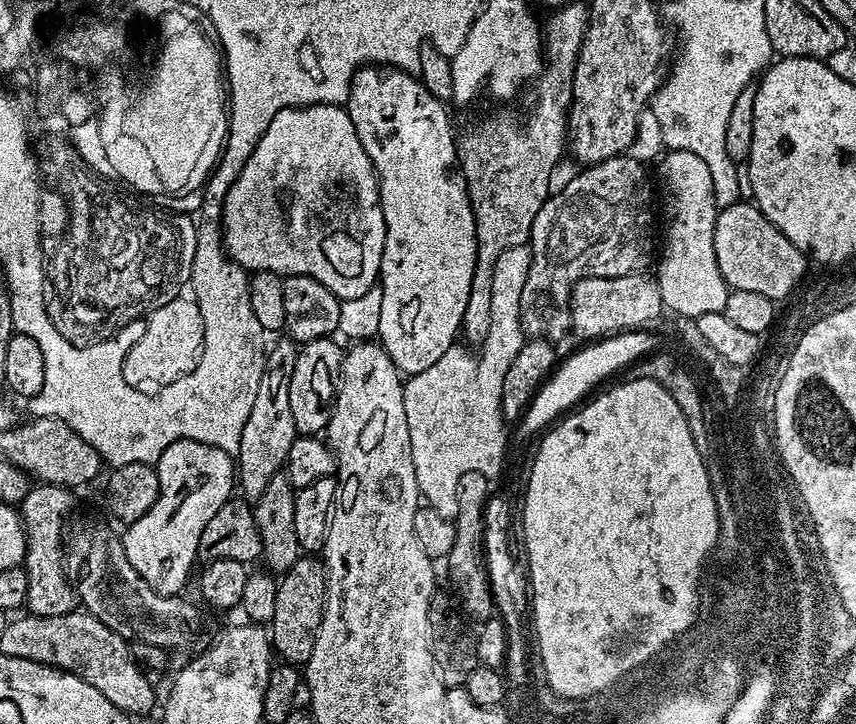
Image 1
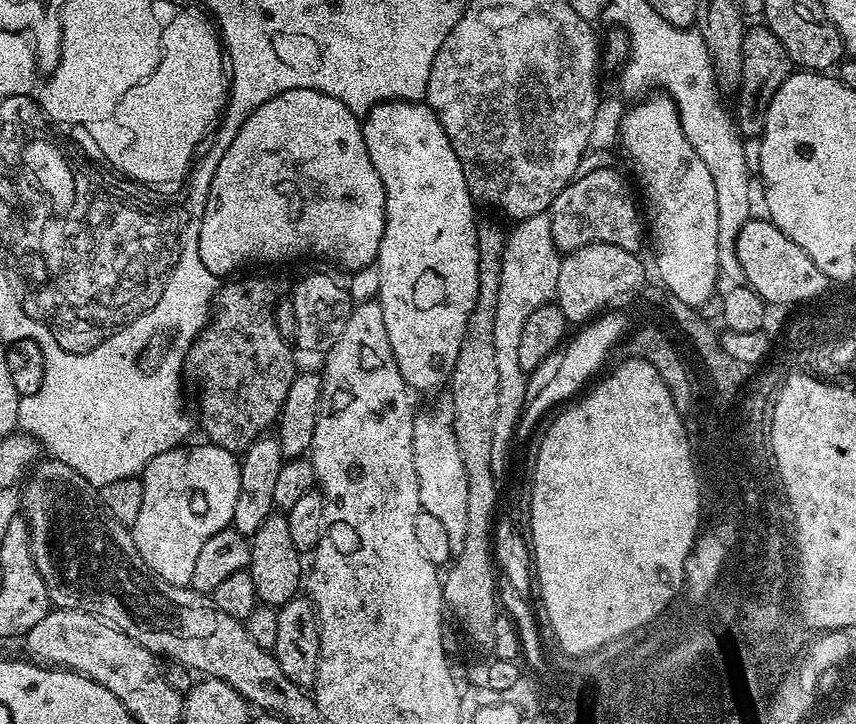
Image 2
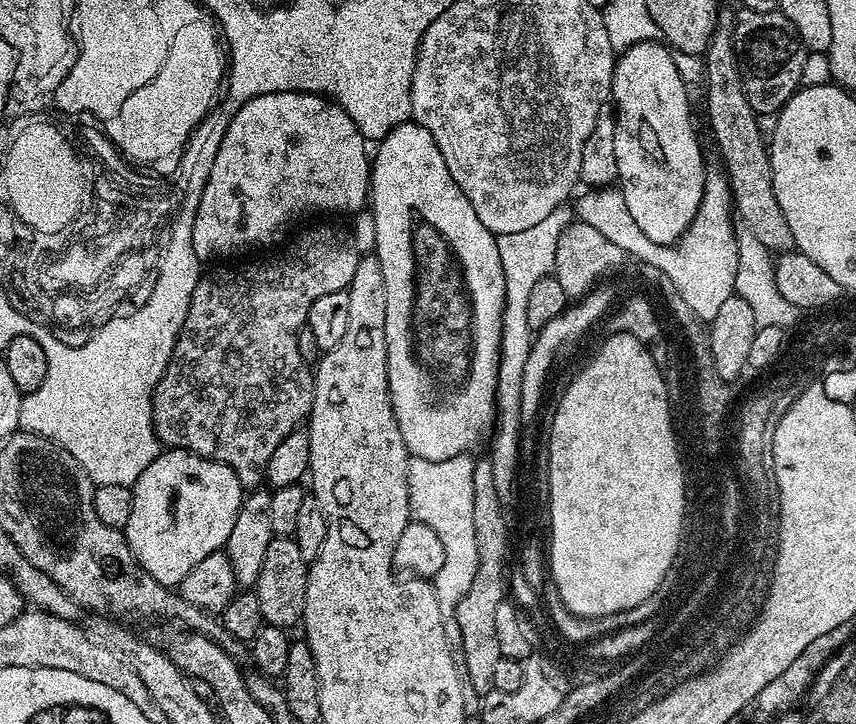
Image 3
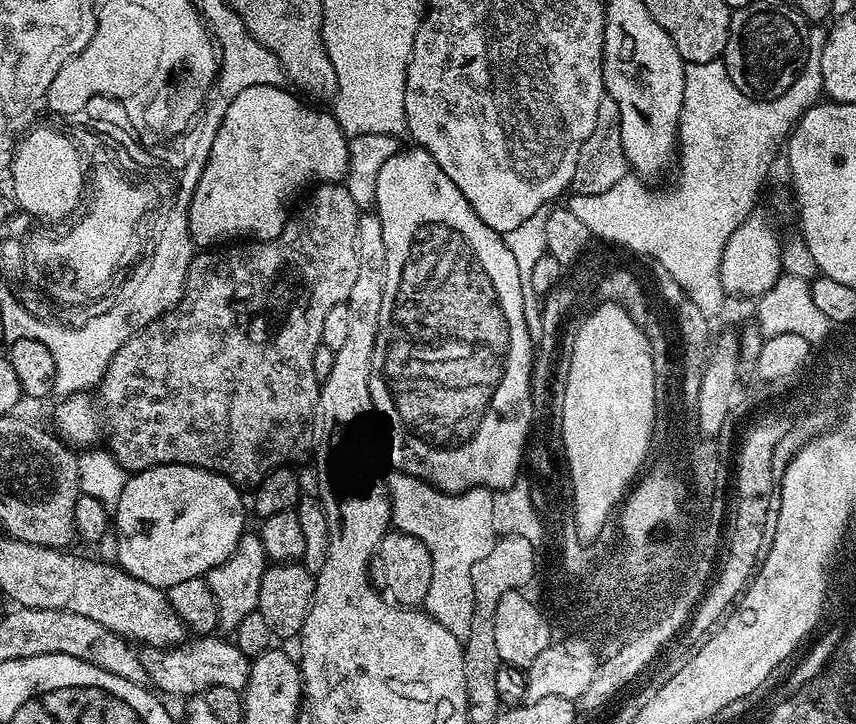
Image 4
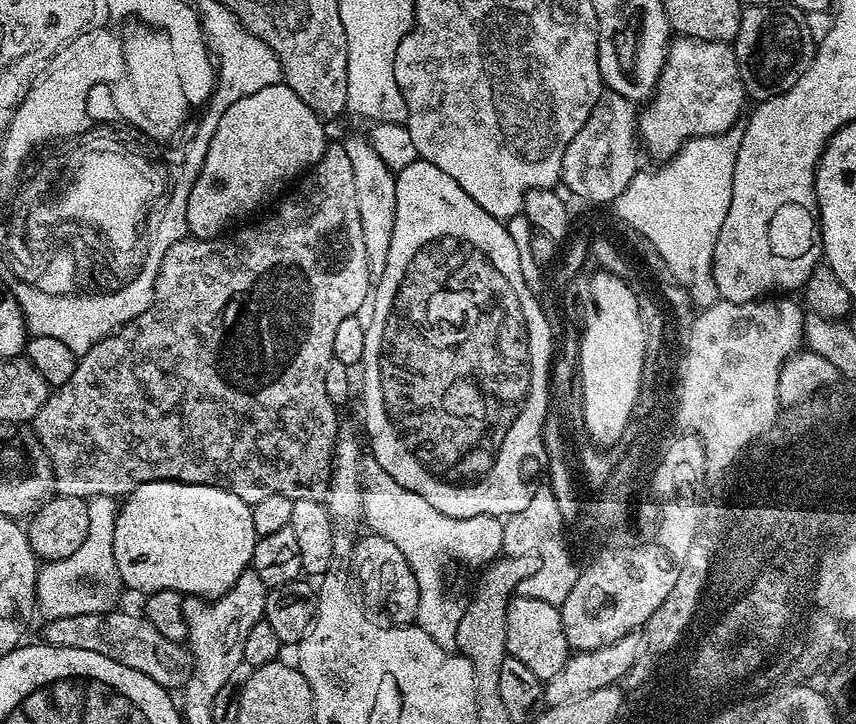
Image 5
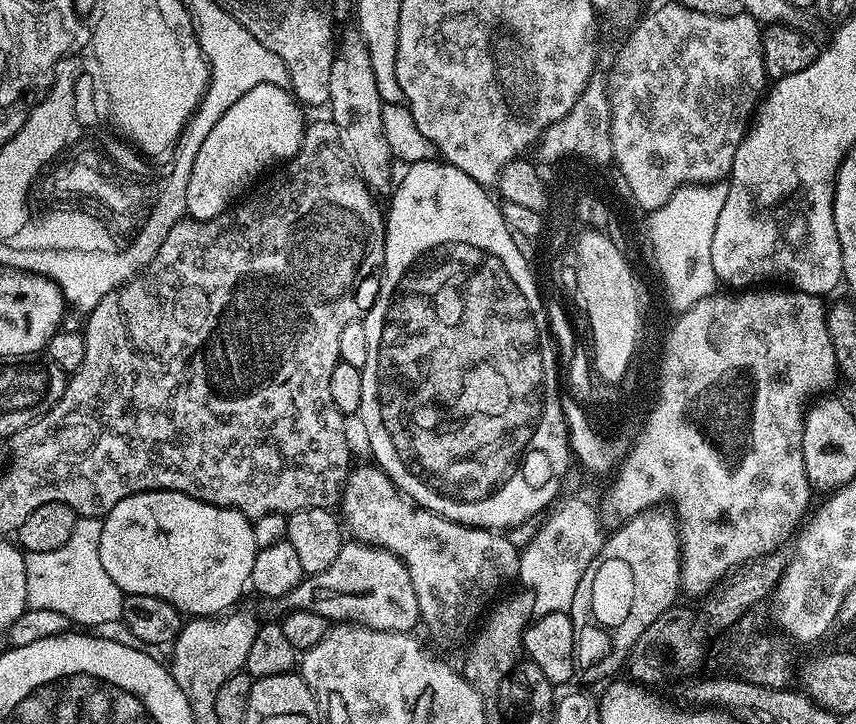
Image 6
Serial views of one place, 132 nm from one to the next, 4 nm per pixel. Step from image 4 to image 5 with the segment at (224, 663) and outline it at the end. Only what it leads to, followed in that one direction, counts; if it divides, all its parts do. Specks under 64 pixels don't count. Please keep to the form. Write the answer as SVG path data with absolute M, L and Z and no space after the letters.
M99 612L98 614L74 614L74 618L54 618L45 623L43 643L53 644L55 648L73 648L74 650L94 650L94 654L106 654L106 658L114 658L114 662L122 662L122 666L130 666L130 670L142 670L148 678L154 678L158 686L169 690L180 690L190 675L190 653L184 644L170 642L170 638L158 634L154 626L142 614L136 616L132 612Z

